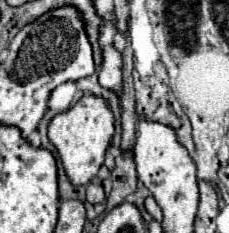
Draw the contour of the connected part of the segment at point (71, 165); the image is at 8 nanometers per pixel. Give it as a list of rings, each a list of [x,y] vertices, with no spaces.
[[[84,94],[70,110],[60,112],[48,124],[48,138],[56,146],[64,170],[74,186],[84,186],[96,178],[100,166],[104,164],[104,154],[112,144],[114,136],[114,116],[108,100],[94,94]]]

